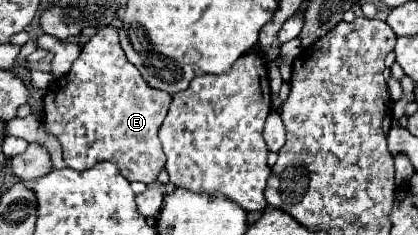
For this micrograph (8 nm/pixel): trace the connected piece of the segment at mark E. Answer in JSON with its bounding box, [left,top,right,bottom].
[43,26,171,182]

